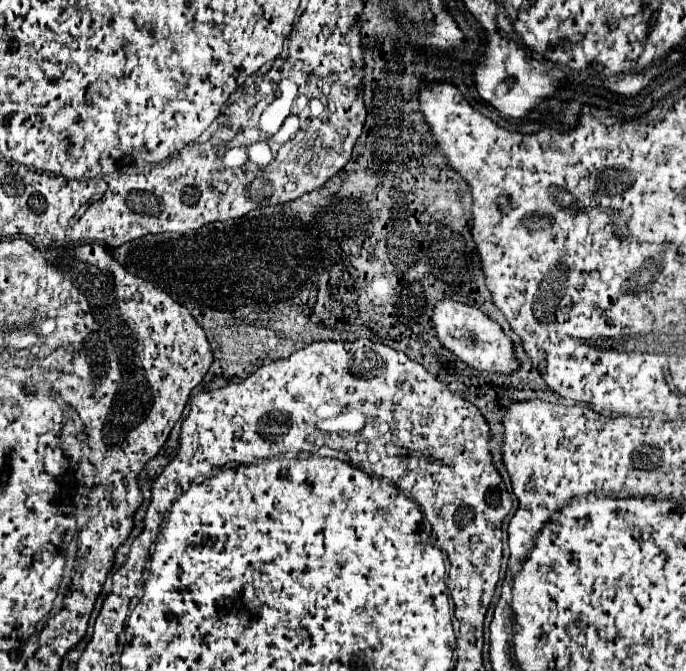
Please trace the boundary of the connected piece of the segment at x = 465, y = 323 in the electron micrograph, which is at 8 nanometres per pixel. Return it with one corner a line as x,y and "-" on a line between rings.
438,300
434,304
432,324
436,330
436,336
444,348
448,348
458,360
464,364
476,368
476,370
488,370
488,372
514,372
518,370
518,360
512,352
510,338
502,332
500,324
490,320
484,312
480,312
476,306
468,306
456,300

